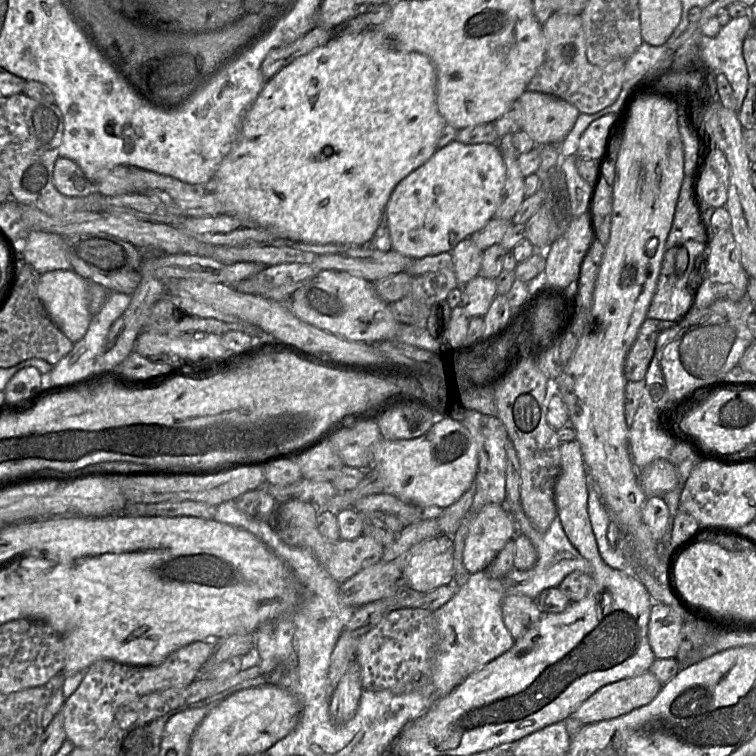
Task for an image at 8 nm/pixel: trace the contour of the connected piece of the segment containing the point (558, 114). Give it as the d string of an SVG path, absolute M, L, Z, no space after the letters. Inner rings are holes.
M526 90L519 98L523 131L537 146L559 145L580 114L572 104L555 96Z

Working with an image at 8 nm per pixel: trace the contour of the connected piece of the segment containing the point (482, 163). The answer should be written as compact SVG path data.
M453 140L393 189L385 208L391 250L412 259L451 252L456 245L480 230L494 217L506 181L506 167L497 144L464 144Z

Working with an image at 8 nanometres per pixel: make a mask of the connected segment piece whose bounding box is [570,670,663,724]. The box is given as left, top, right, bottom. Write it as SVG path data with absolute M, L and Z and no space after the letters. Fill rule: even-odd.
M649 671L605 685L586 699L570 716L584 724L622 716L649 704L663 684Z

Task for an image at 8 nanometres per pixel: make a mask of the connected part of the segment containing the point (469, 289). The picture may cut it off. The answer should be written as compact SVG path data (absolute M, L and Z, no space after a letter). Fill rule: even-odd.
M482 274L460 287L462 287L460 305L470 316L485 316L498 295L496 280Z

